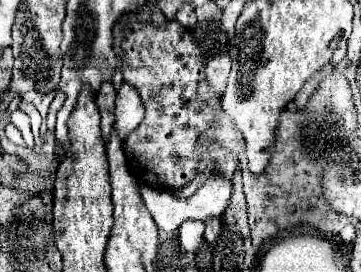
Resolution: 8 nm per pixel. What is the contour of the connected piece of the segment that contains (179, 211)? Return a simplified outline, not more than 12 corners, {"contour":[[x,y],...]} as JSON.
{"contour":[[208,178],[186,200],[138,184],[156,226],[174,232],[184,220],[220,218],[232,186]]}

